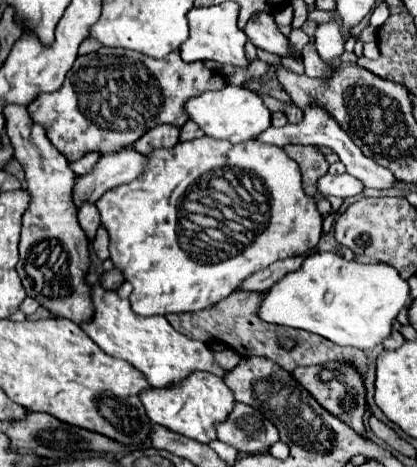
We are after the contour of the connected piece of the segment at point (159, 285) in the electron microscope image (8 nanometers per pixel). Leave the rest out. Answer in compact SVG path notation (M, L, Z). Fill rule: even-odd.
M199 137L177 143L171 149L157 149L149 153L149 159L149 167L141 177L107 191L95 203L101 213L101 223L109 231L111 261L133 285L129 301L137 315L191 313L213 307L213 303L237 291L249 275L279 259L307 253L321 237L323 217L311 197L303 193L299 165L289 159L281 147L255 141L231 145L229 141ZM229 165L259 177L269 191L269 221L265 229L235 253L229 253L229 243L225 241L195 243L197 233L187 237L179 215L189 187L203 175Z

